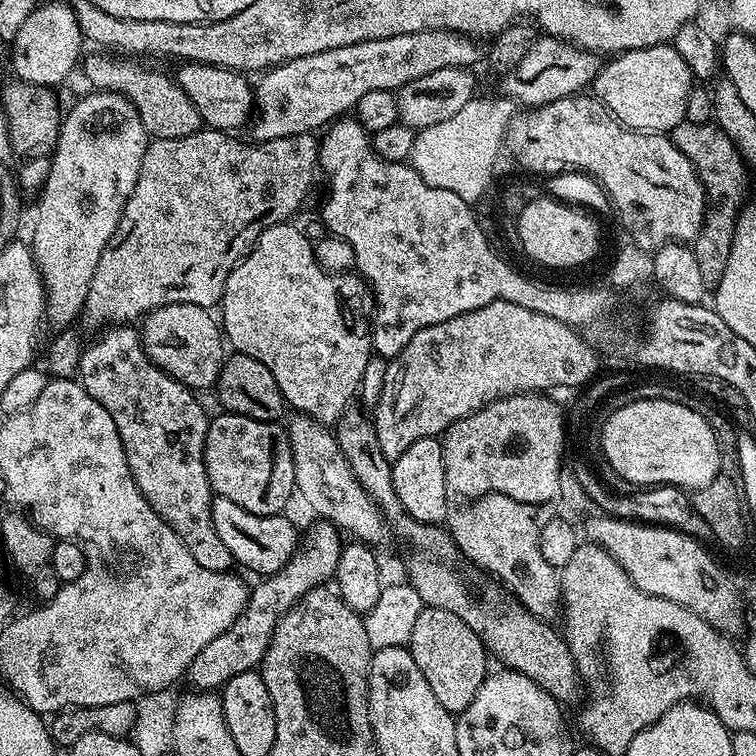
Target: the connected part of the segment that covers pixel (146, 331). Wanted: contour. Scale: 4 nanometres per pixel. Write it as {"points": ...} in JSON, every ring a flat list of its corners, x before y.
{"points":[[167,304,147,313,138,328,149,360,193,390,215,389,226,359,226,340,217,317,212,314,202,306]]}

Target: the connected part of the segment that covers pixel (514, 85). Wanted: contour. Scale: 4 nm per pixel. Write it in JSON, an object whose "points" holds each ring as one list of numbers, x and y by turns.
{"points":[[544,36,540,40,533,39,528,49,514,68,503,73,503,95,509,100,515,100,520,106,535,106,554,102,563,96,575,96,583,93,596,79,602,64,597,53,587,52,567,40,558,40,554,36]]}

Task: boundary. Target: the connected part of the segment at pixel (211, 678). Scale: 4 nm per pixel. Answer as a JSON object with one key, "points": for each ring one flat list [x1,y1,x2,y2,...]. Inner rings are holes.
{"points":[[317,519,315,523,309,526,305,536,303,533,288,565,273,576,261,579,260,585,249,591,248,604,240,617,232,623,230,630,218,634,218,638,209,642,202,649,202,654,194,658,186,673,186,680,193,684,193,689,220,690,230,678,253,671,264,659,274,626,281,616,289,612,312,588,327,585,335,577,338,558,345,545,345,541,340,540,342,532,329,520]]}

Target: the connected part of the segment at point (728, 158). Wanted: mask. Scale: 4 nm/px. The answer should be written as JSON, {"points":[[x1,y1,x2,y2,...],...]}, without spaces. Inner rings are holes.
{"points":[[715,123,679,124,672,128,670,139,678,150,682,150,682,154,686,154,686,158,690,158,704,187,704,225,696,235,694,251,698,258,698,270,702,270,702,282,705,286,715,286,720,280,722,267,720,240,731,241,737,215,746,200,746,165,734,142]]}

